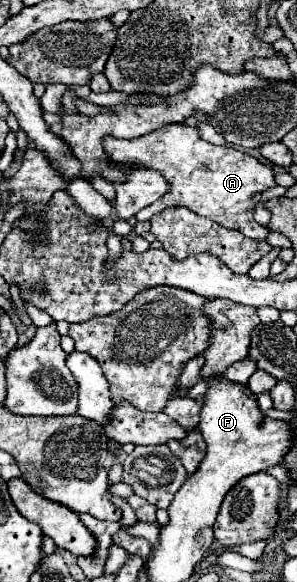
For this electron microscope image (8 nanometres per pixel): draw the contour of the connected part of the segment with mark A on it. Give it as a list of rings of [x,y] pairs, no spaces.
[[[166,124],[150,134],[132,140],[116,140],[114,136],[104,136],[102,146],[106,150],[106,156],[110,156],[110,160],[130,162],[136,166],[156,170],[170,184],[170,190],[160,200],[156,200],[154,204],[146,206],[140,214],[136,214],[138,222],[150,220],[164,208],[184,206],[200,216],[218,222],[224,228],[240,230],[248,238],[264,240],[268,236],[268,228],[258,226],[258,222],[254,222],[254,210],[250,198],[258,190],[266,190],[276,182],[272,168],[258,162],[254,156],[240,152],[232,146],[210,144],[202,140],[200,130],[196,126],[188,124]]]

